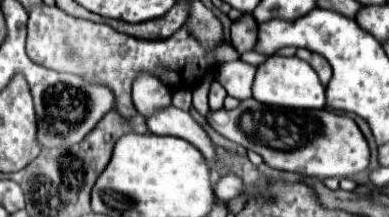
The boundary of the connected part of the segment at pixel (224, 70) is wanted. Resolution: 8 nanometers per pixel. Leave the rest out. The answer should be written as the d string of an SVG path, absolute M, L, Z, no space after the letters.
M242 60L224 62L216 70L216 80L226 88L228 96L234 96L238 100L252 98L254 76L256 76L256 66L246 64Z

